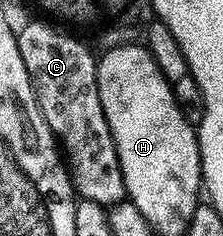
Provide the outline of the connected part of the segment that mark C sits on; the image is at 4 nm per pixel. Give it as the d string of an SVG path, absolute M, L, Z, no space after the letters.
M36 18L29 19L28 25L22 29L22 34L16 36L18 54L22 54L22 66L26 66L26 74L30 78L32 93L36 99L38 110L50 126L52 135L62 153L62 159L72 180L72 191L77 197L90 202L98 202L105 206L116 204L125 199L122 166L118 162L118 150L114 146L114 138L110 134L110 126L104 117L102 102L98 99L98 74L96 73L97 57L80 40L67 36L55 28L57 25L43 24Z

